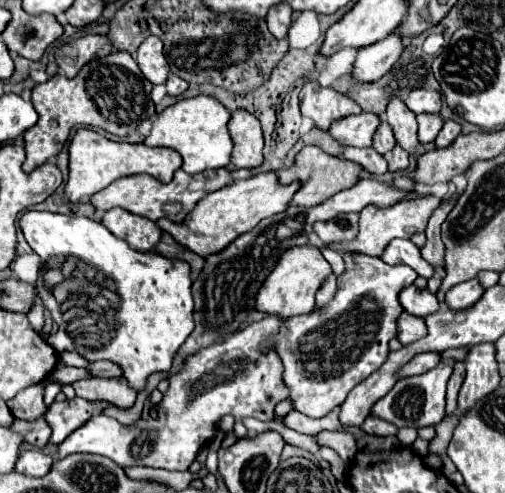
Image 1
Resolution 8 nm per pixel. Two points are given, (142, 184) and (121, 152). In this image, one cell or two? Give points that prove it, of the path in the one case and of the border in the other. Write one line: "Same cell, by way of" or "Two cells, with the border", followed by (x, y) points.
Two cells, with the border (100, 192), (122, 177), (140, 173), (151, 175), (162, 183), (169, 183), (173, 179), (174, 173), (179, 169)

